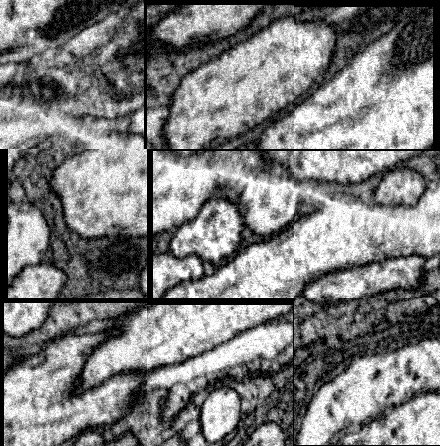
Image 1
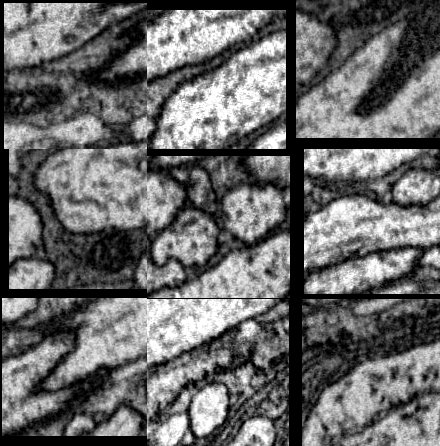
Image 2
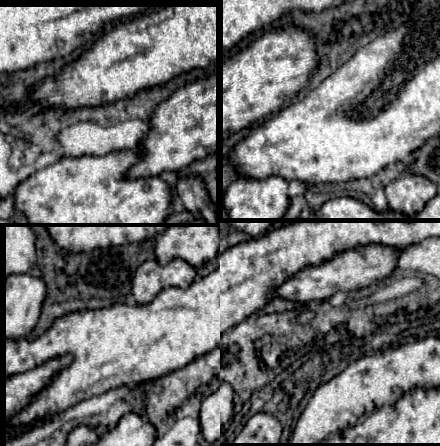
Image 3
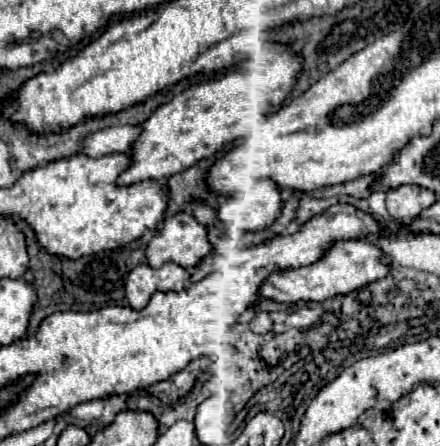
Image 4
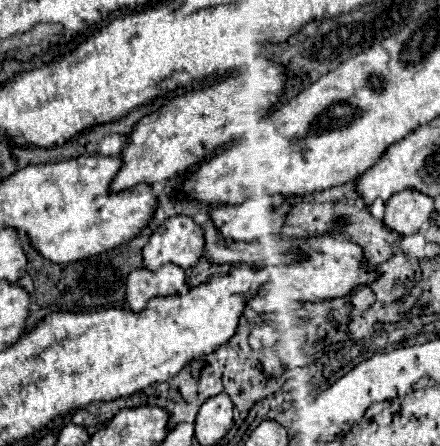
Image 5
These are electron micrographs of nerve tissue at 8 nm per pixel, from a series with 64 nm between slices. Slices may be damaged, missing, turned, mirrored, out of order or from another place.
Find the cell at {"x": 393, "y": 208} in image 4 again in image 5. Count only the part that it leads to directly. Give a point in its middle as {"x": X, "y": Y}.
{"x": 406, "y": 212}

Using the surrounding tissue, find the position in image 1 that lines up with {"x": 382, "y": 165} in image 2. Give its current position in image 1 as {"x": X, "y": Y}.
{"x": 365, "y": 170}

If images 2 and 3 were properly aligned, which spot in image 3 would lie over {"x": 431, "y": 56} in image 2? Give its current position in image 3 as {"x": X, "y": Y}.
{"x": 432, "y": 61}

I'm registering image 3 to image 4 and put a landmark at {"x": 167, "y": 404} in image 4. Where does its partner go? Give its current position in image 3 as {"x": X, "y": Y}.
{"x": 172, "y": 403}

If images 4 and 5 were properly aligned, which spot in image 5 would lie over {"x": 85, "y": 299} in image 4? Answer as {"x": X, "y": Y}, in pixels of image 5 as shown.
{"x": 85, "y": 298}

